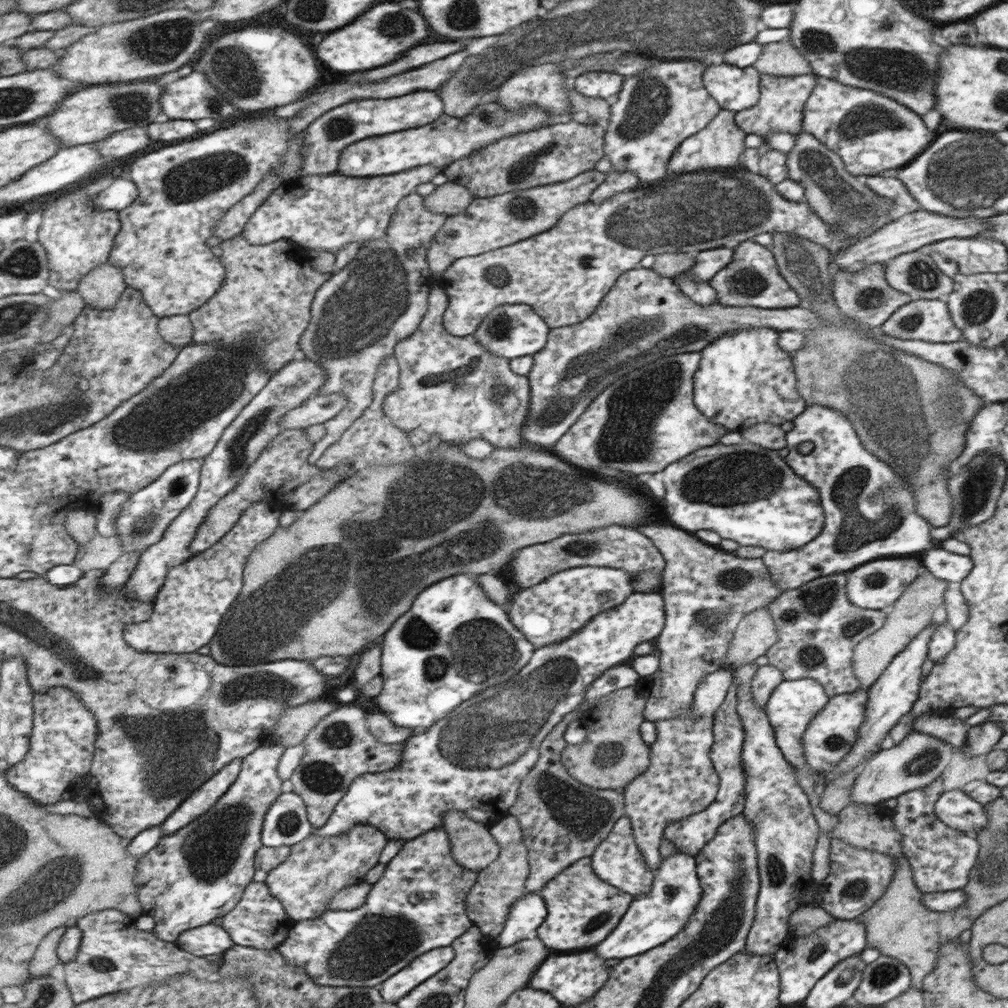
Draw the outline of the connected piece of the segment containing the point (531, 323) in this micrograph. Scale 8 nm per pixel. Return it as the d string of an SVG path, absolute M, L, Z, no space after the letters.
M527 304L500 305L475 330L474 337L491 351L502 358L514 359L521 356L535 355L545 347L551 328L544 319Z

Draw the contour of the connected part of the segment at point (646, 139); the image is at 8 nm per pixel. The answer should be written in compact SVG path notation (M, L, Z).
M654 62L644 72L624 81L622 92L611 106L606 131L606 153L614 170L636 174L640 184L650 184L667 175L668 163L680 143L700 132L722 110L703 82L705 69L702 62Z

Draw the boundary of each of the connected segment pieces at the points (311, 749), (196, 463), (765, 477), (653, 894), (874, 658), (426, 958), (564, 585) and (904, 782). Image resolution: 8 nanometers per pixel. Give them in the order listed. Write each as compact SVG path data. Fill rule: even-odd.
M343 705L314 728L304 742L305 755L294 771L291 782L294 791L307 801L315 828L326 826L337 806L347 796L352 781L366 773L384 773L403 764L403 743L380 742L369 728L369 710Z
M202 459L180 462L179 465L168 469L159 481L133 494L133 497L125 504L122 515L116 519L116 526L125 540L128 553L143 554L151 546L157 545L166 536L172 522L175 522L184 510L191 508L203 484L205 464L206 460Z
M748 442L732 446L718 443L674 462L664 472L661 471L658 478L664 480L666 486L666 496L661 502L667 517L676 527L689 533L710 530L717 532L722 539L734 540L739 546L759 546L767 551L786 552L812 542L824 527L819 491L796 475L776 450Z
M674 851L674 854L664 859L663 865L655 869L655 880L652 890L648 893L636 895L636 902L632 901L632 910L624 913L624 922L620 923L620 930L604 942L604 946L596 946L599 954L604 958L626 959L627 957L639 957L647 950L656 949L659 945L672 940L680 930L687 928L689 916L700 902L702 887L696 872L695 855L682 851Z
M927 570L915 579L903 596L894 605L886 608L886 624L880 628L880 634L872 633L872 638L866 637L859 642L860 650L856 650L856 674L860 674L859 682L864 682L864 688L867 690L878 680L892 659L925 631L925 628L931 624L934 610L946 602L949 584L946 580L939 580Z
M451 946L432 949L423 956L416 958L407 968L387 978L379 985L379 991L384 1002L396 1004L400 998L410 994L416 986L427 978L444 969L454 959L455 952Z
M576 566L553 574L540 586L513 592L512 606L507 612L511 621L536 648L554 645L583 629L597 614L620 606L634 590L631 571L610 566Z
M912 730L904 740L890 748L881 748L865 761L863 771L854 779L849 802L858 805L880 805L905 792L928 786L942 776L952 758L954 746L928 734Z

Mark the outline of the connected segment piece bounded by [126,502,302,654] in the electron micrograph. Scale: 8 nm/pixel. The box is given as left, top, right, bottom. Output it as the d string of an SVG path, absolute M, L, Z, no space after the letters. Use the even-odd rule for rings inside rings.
M265 502L252 506L239 525L222 541L198 553L183 565L175 566L168 573L168 582L154 602L155 613L146 622L128 626L127 641L139 651L150 653L190 654L208 651L232 612L232 606L243 594L245 570L251 554L278 532L294 526L300 518L302 511L290 509L283 512Z

